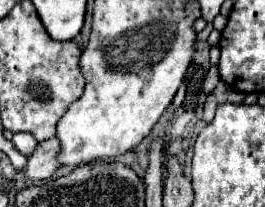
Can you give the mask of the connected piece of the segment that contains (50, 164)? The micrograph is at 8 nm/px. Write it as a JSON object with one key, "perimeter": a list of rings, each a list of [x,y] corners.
{"perimeter":[[[49,138],[45,142],[39,142],[35,152],[31,156],[27,156],[27,166],[21,170],[21,174],[25,174],[27,178],[31,178],[35,182],[47,180],[59,168],[59,164],[55,160],[57,152],[59,152],[57,138]]]}

